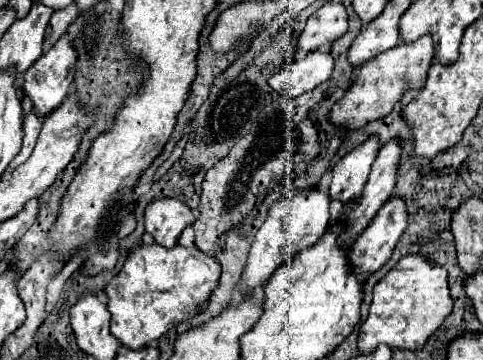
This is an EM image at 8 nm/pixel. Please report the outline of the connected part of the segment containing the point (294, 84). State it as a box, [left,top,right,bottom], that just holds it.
[269,51,333,97]

